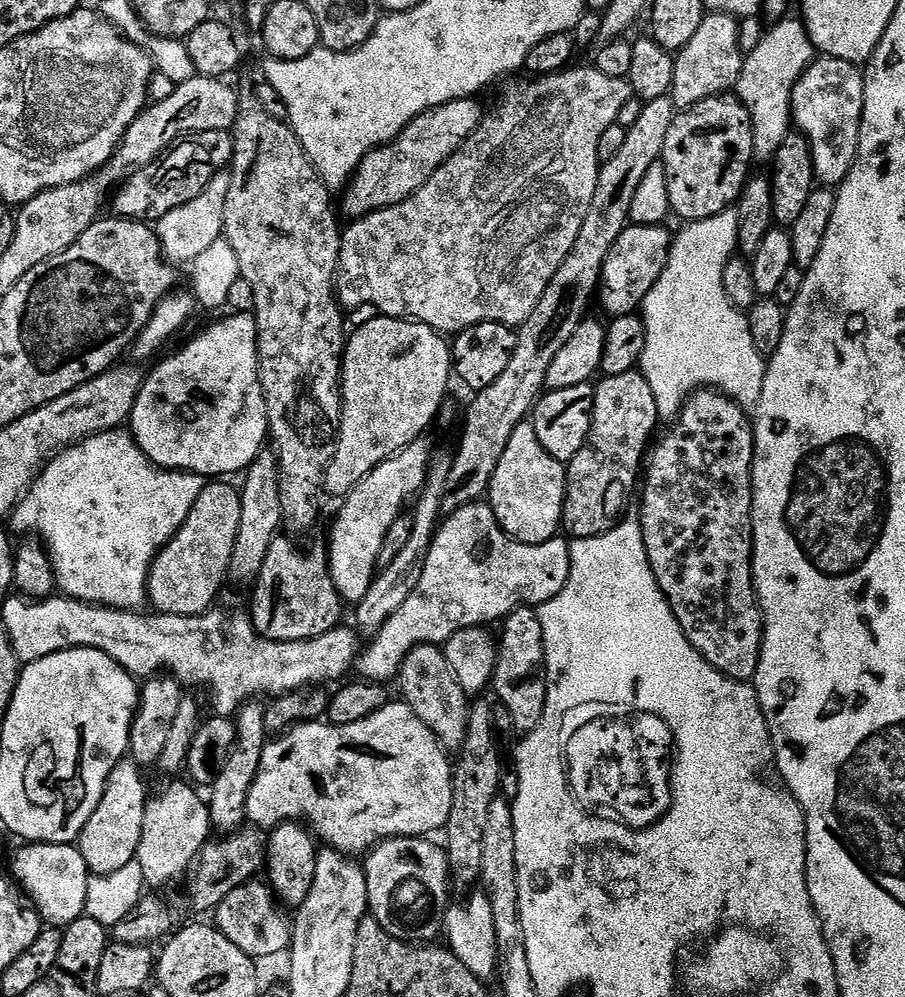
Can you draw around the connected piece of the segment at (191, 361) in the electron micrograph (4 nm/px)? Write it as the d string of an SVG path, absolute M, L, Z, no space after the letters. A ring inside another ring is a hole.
M240 312L210 325L181 352L166 357L152 373L149 371L132 407L130 431L141 452L157 468L194 472L205 478L228 478L231 472L240 474L248 469L269 439L268 411L256 359L255 315Z

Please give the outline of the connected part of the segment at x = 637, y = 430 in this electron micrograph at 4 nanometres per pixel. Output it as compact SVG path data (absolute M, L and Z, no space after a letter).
M639 371L603 377L601 383L595 385L592 406L592 418L586 442L567 463L566 468L584 468L584 472L592 472L592 476L616 476L620 480L620 500L612 500L612 492L616 492L616 484L608 480L604 484L604 500L600 504L627 505L634 486L631 476L639 475L644 457L650 442L660 409L656 405L649 384Z

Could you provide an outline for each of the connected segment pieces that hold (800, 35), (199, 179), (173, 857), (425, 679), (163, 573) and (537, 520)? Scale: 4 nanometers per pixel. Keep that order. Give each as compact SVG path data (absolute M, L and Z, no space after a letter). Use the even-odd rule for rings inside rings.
M784 18L775 23L764 34L755 50L743 57L734 85L737 99L749 117L754 119L753 145L757 151L760 149L768 152L767 154L774 154L785 136L789 135L792 124L791 88L812 63L816 54L803 23L799 19L790 19ZM756 118L760 120L757 121Z
M198 132L181 138L176 143L171 144L157 160L151 162L144 168L138 168L123 184L115 189L111 197L111 207L116 207L115 215L125 220L138 220L141 222L157 222L164 215L172 210L177 210L178 206L183 206L186 202L197 198L203 188L211 182L218 170L224 170L232 162L232 133L226 132Z
M180 778L171 782L173 784L166 785L157 796L147 797L141 841L135 857L138 866L142 866L145 885L152 890L160 890L156 888L164 888L183 876L185 879L214 832L205 797L199 796L191 783L183 784Z
M420 644L406 654L398 673L398 685L403 703L412 708L413 714L431 730L440 747L445 750L459 749L464 743L470 711L469 695L464 693L444 657L443 647Z
M212 482L202 490L194 510L180 527L180 532L165 548L160 549L152 569L148 572L148 600L155 611L169 616L199 616L213 607L216 595L220 592L228 576L229 552L236 537L236 517L238 515L238 492L228 482Z
M531 422L518 425L514 434L510 434L510 442L506 442L506 450L502 450L502 458L498 458L498 466L486 493L486 503L499 522L501 530L519 544L541 544L553 539L562 528L565 473L565 465L551 457L541 444L538 428Z

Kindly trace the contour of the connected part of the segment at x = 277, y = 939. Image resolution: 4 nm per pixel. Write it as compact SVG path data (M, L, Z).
M264 882L256 883L243 884L238 890L226 894L224 901L214 910L215 927L251 958L276 956L279 952L287 953L292 943L292 926L289 917L284 917L285 909L272 895L271 887Z

